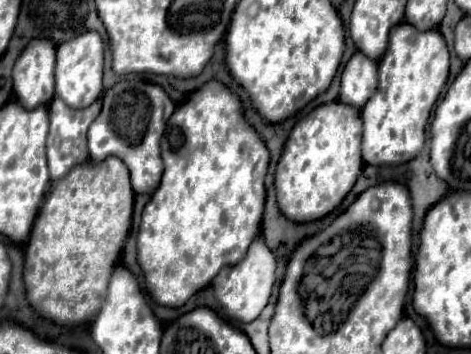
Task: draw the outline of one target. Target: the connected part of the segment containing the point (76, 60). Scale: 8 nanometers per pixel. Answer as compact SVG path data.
M87 31L79 37L61 43L57 47L57 65L55 65L55 91L57 97L67 103L71 109L89 107L103 93L103 41L99 33Z

